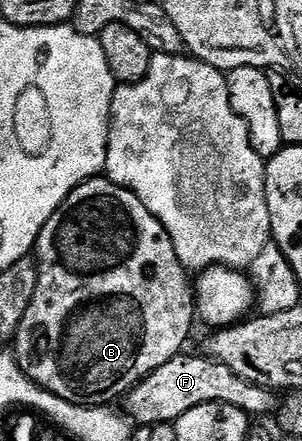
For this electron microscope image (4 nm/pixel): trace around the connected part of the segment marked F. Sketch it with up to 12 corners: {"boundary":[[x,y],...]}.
{"boundary":[[181,354],[128,393],[137,425],[171,424],[203,404],[252,418],[277,407],[203,354]]}

